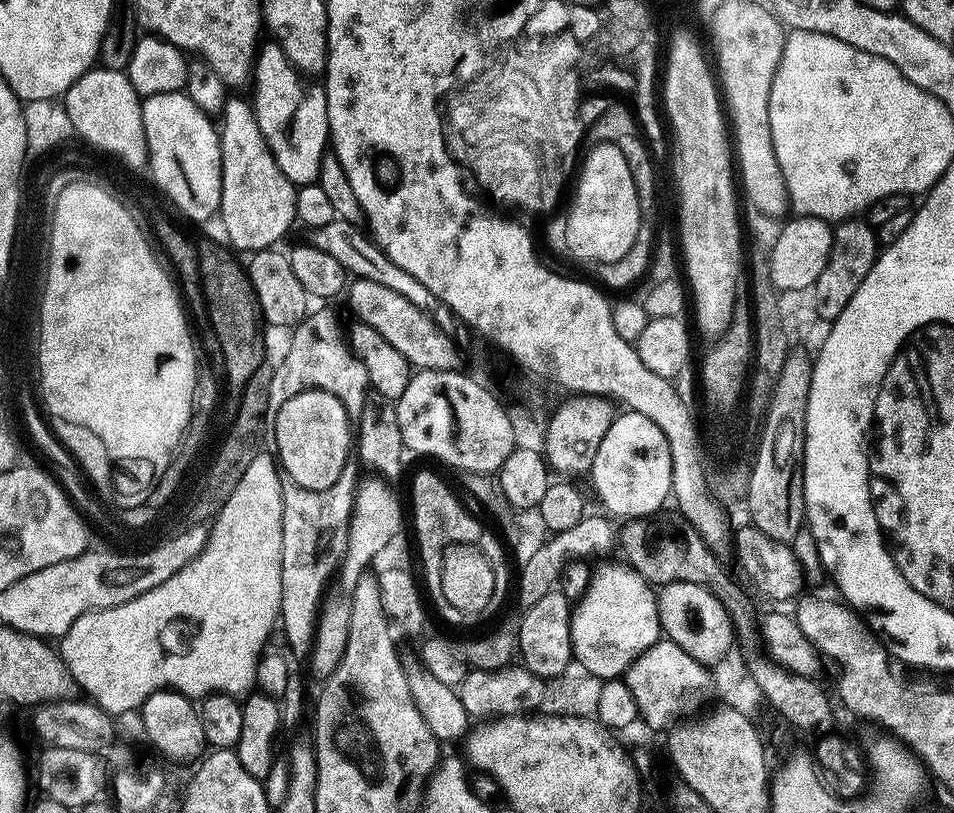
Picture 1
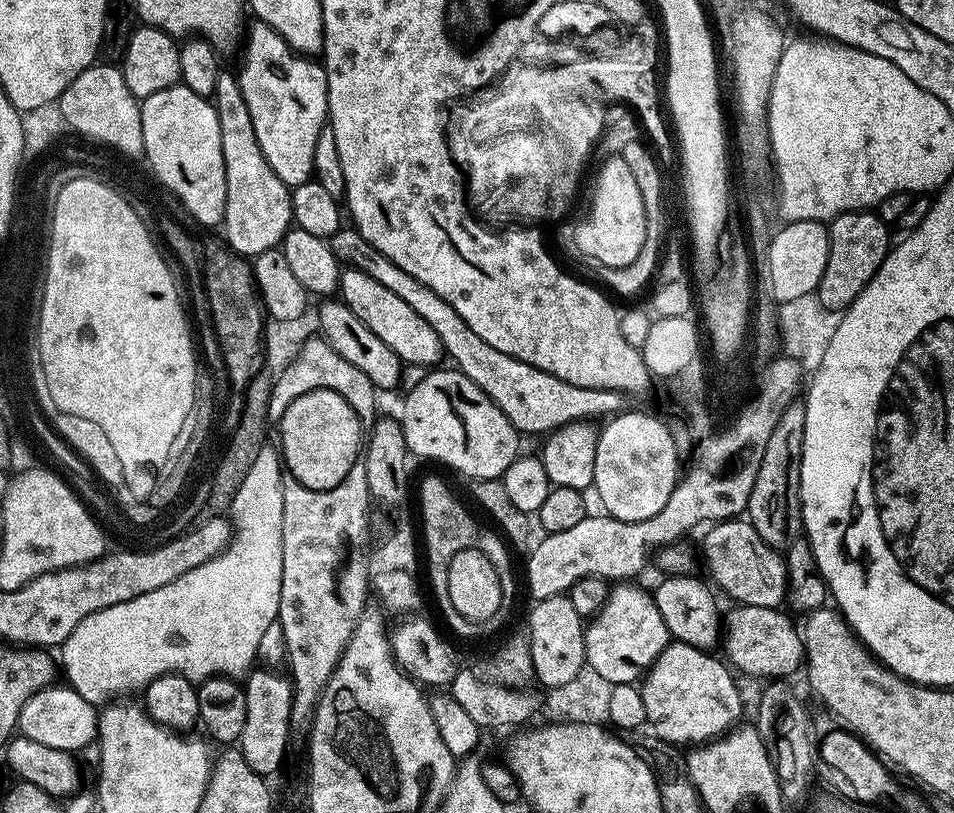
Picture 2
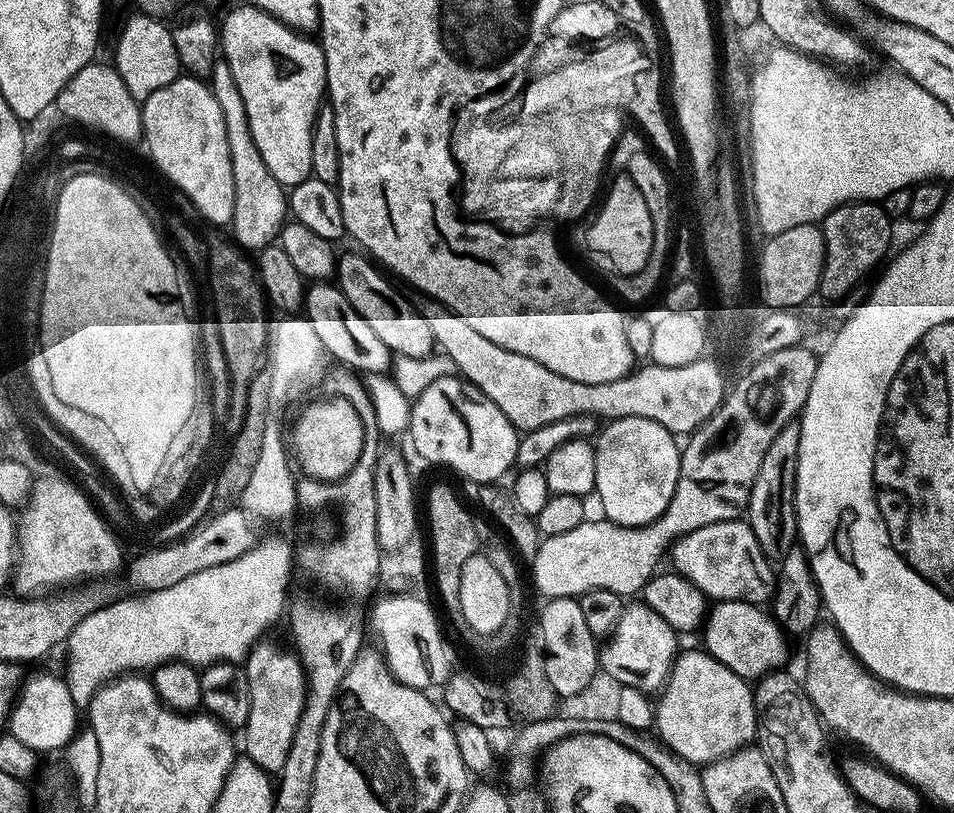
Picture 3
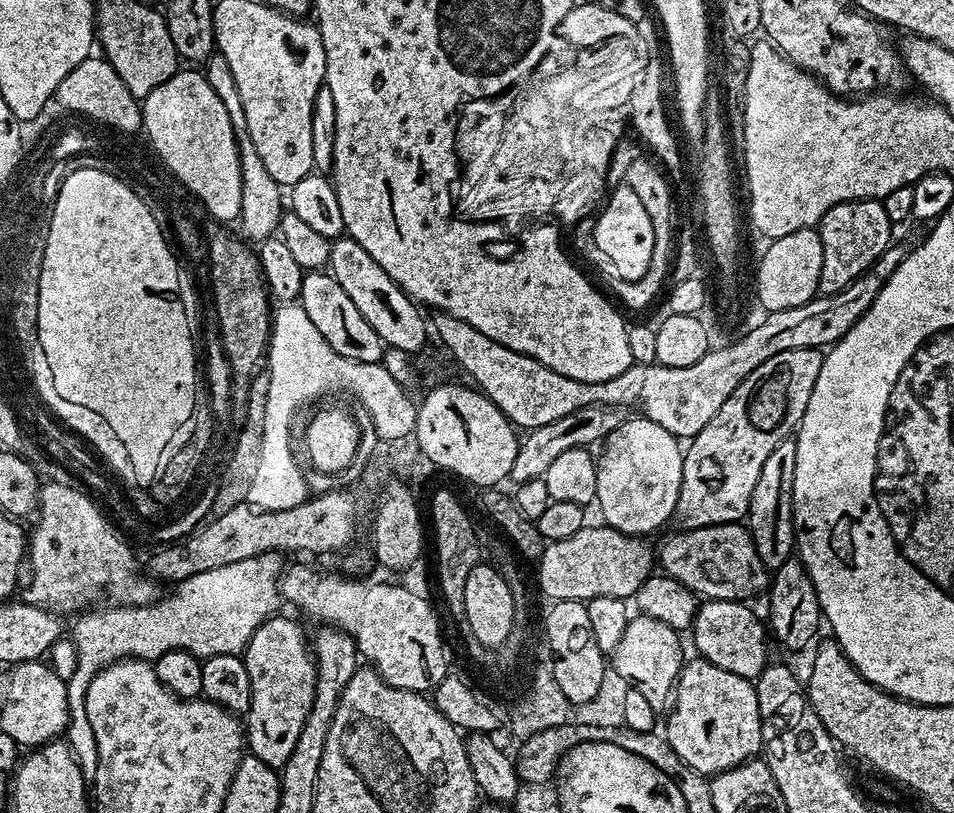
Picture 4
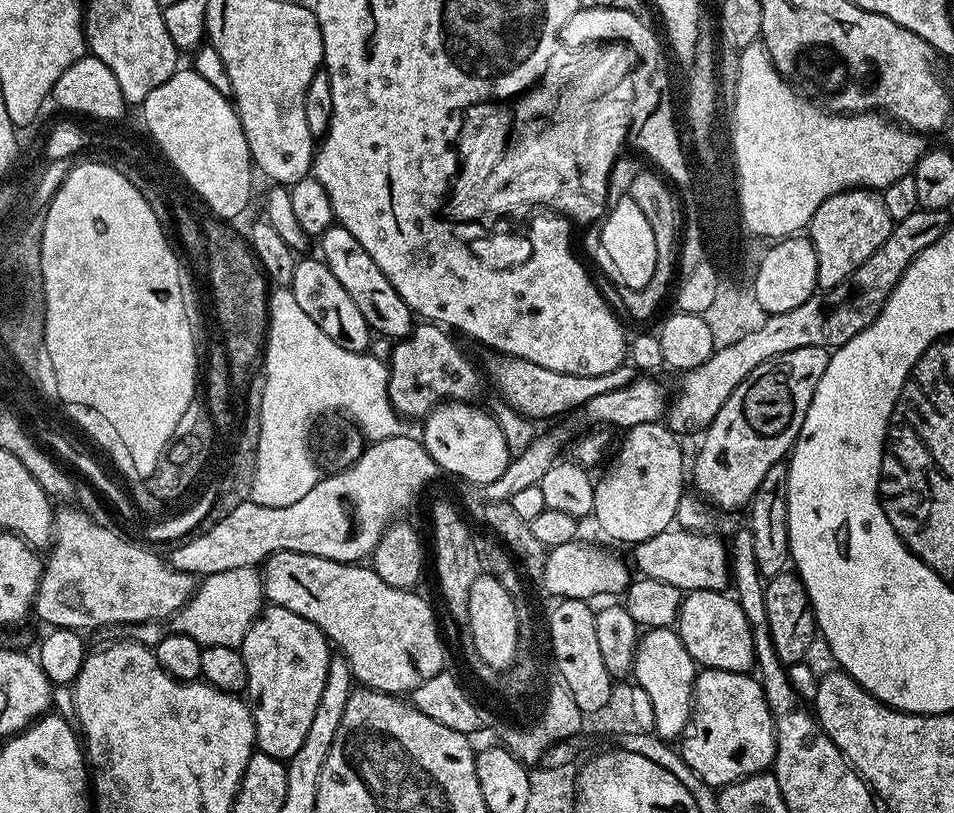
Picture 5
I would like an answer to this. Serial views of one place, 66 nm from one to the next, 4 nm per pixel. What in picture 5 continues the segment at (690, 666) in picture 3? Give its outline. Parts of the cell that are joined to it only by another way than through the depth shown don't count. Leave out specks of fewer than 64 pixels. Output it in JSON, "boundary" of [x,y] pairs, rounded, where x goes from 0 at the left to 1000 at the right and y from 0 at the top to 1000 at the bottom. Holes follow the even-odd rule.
{"boundary":[[[752,822],[731,825],[725,845],[725,881],[711,910],[711,924],[720,942],[747,967],[767,964],[782,954],[790,954],[810,943],[813,927],[813,899],[809,875],[801,857],[801,850],[791,830],[779,827],[762,827]]]}

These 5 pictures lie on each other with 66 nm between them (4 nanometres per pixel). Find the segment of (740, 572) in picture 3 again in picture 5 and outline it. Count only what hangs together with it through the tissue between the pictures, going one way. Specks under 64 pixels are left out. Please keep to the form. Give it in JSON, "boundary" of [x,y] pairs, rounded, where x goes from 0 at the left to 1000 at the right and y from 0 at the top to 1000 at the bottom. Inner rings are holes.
{"boundary":[[[701,647],[690,657],[680,659],[673,668],[666,670],[667,696],[666,702],[671,708],[680,708],[690,716],[702,716],[702,721],[713,724],[714,729],[729,728],[731,723],[739,723],[745,728],[762,724],[765,718],[765,674],[745,653],[721,653],[712,647]]]}

